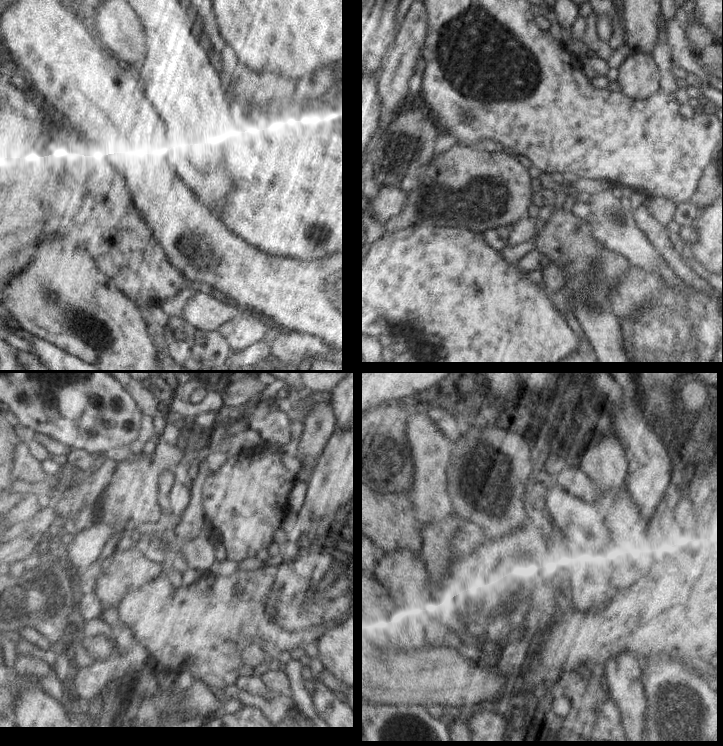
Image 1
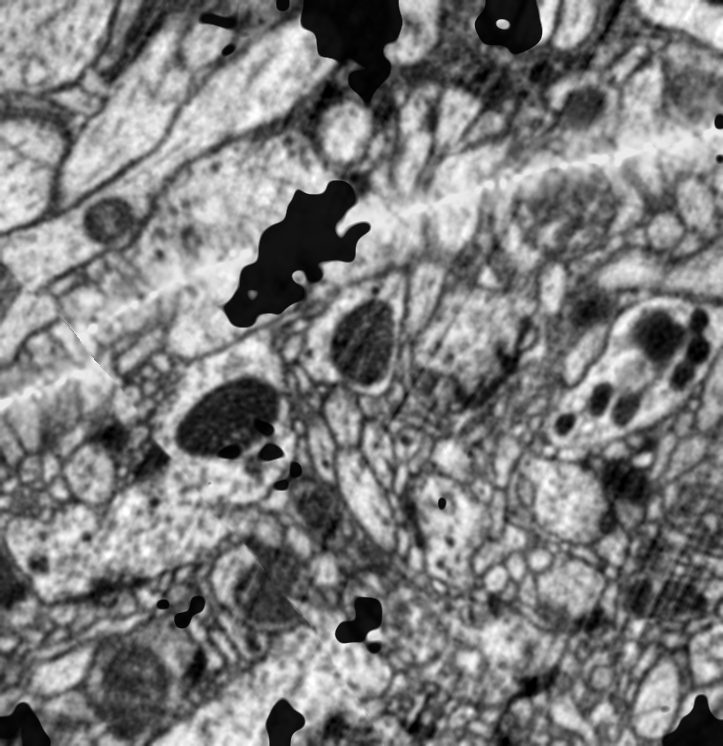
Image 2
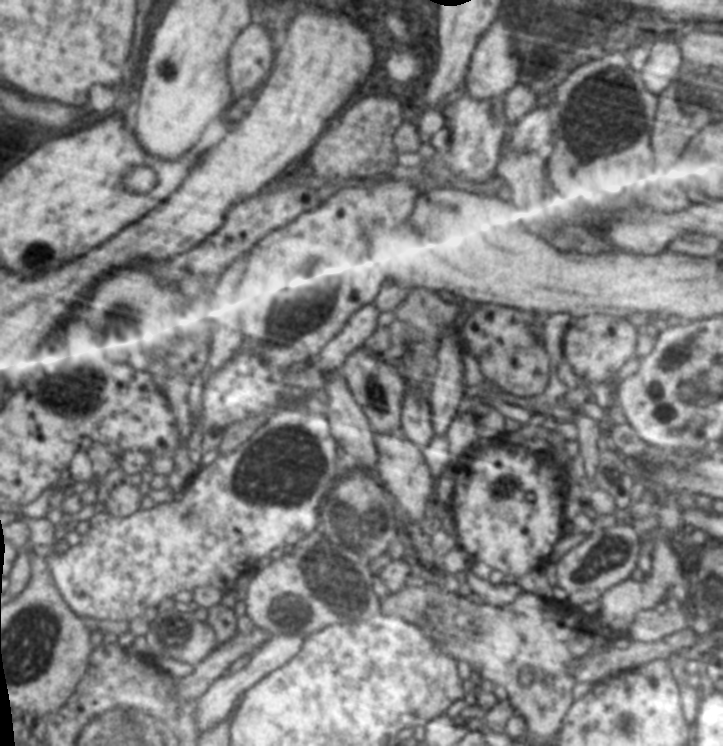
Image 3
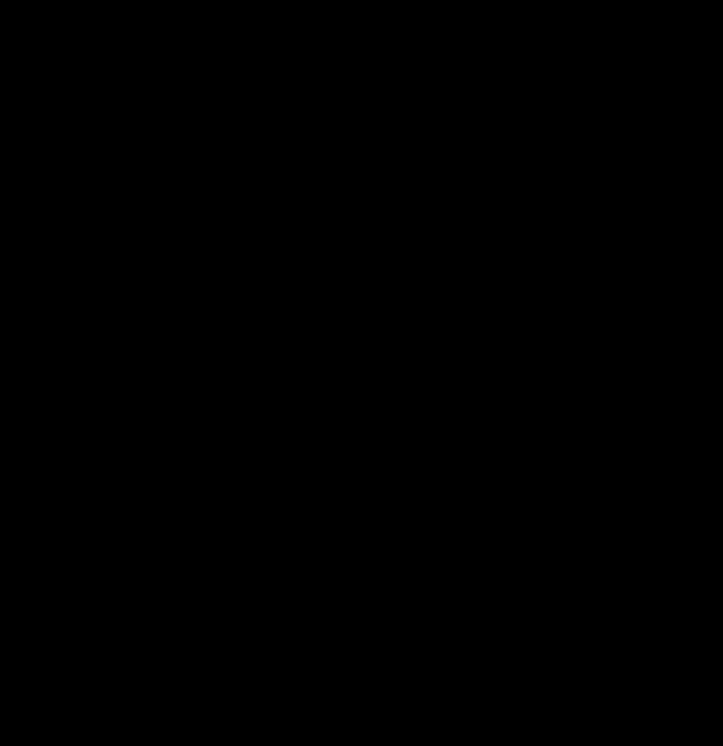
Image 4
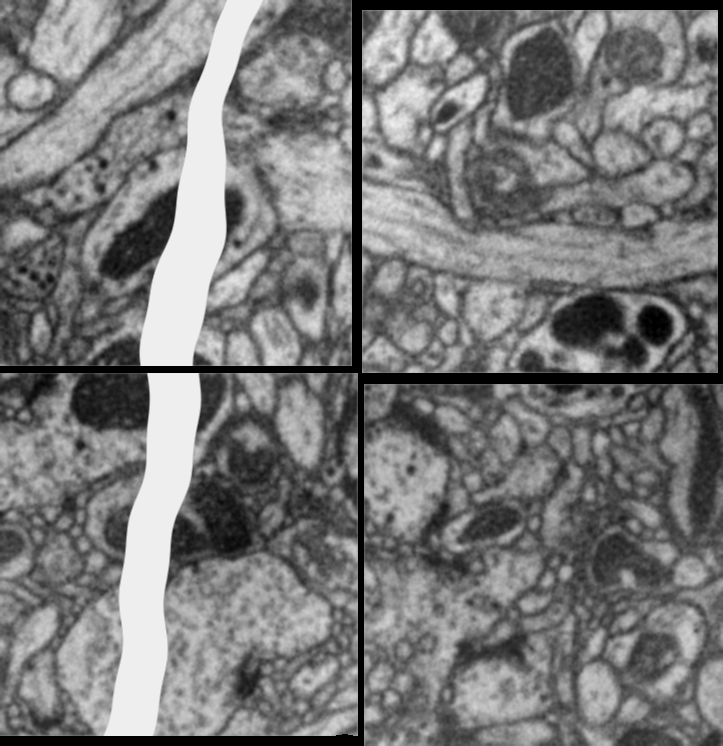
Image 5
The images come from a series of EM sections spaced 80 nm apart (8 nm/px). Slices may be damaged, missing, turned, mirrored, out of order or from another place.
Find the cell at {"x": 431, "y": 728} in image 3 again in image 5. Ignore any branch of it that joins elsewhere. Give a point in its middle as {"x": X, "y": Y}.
{"x": 310, "y": 679}

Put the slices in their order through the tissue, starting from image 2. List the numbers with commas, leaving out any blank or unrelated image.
2, 1, 5, 3

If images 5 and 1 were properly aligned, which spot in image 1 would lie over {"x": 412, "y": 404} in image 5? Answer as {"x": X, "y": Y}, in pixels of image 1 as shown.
{"x": 229, "y": 429}

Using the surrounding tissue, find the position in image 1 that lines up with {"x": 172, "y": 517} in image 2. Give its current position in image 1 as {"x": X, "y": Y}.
{"x": 563, "y": 127}

